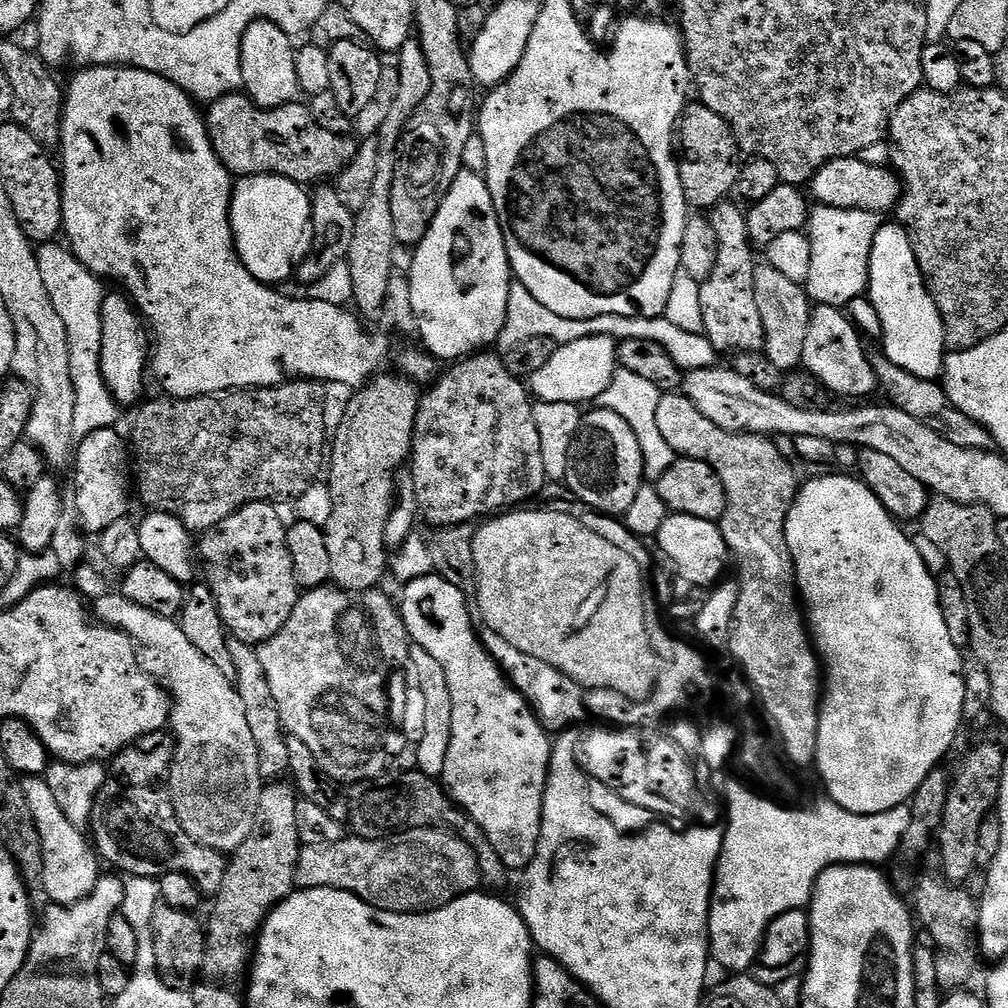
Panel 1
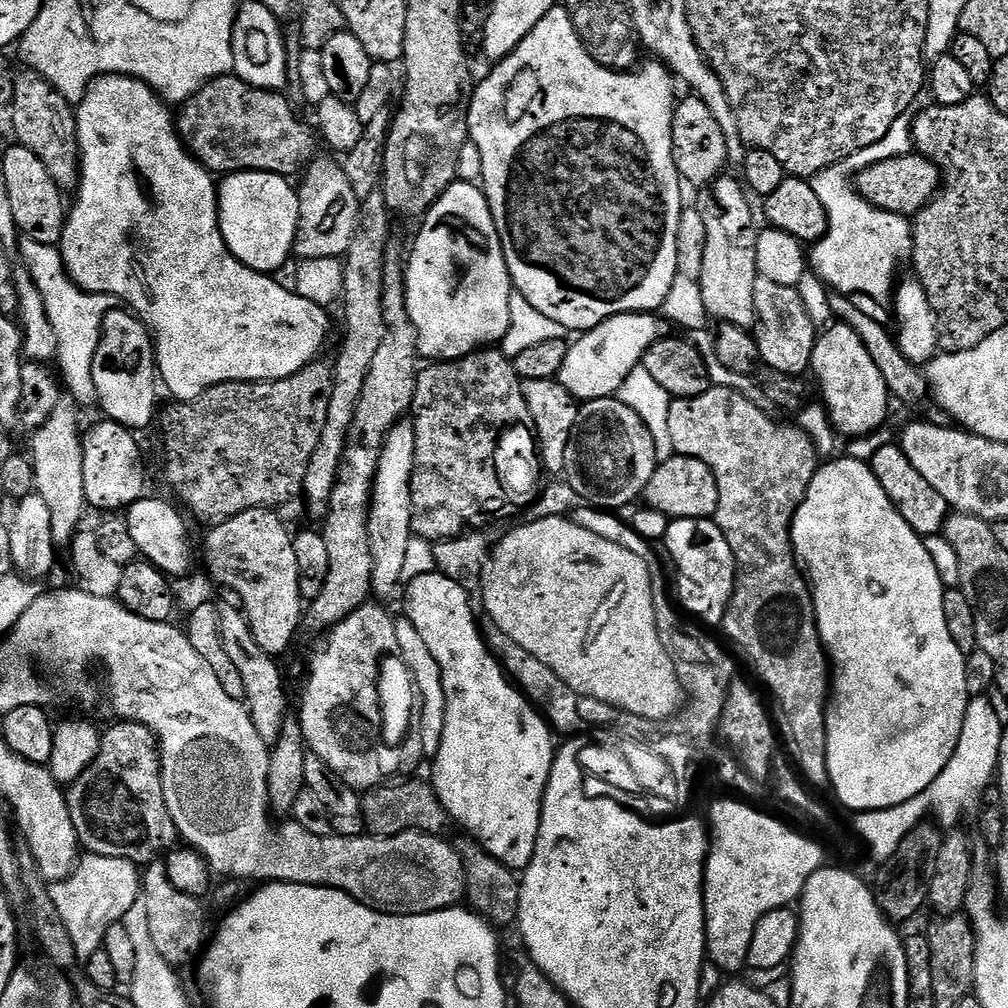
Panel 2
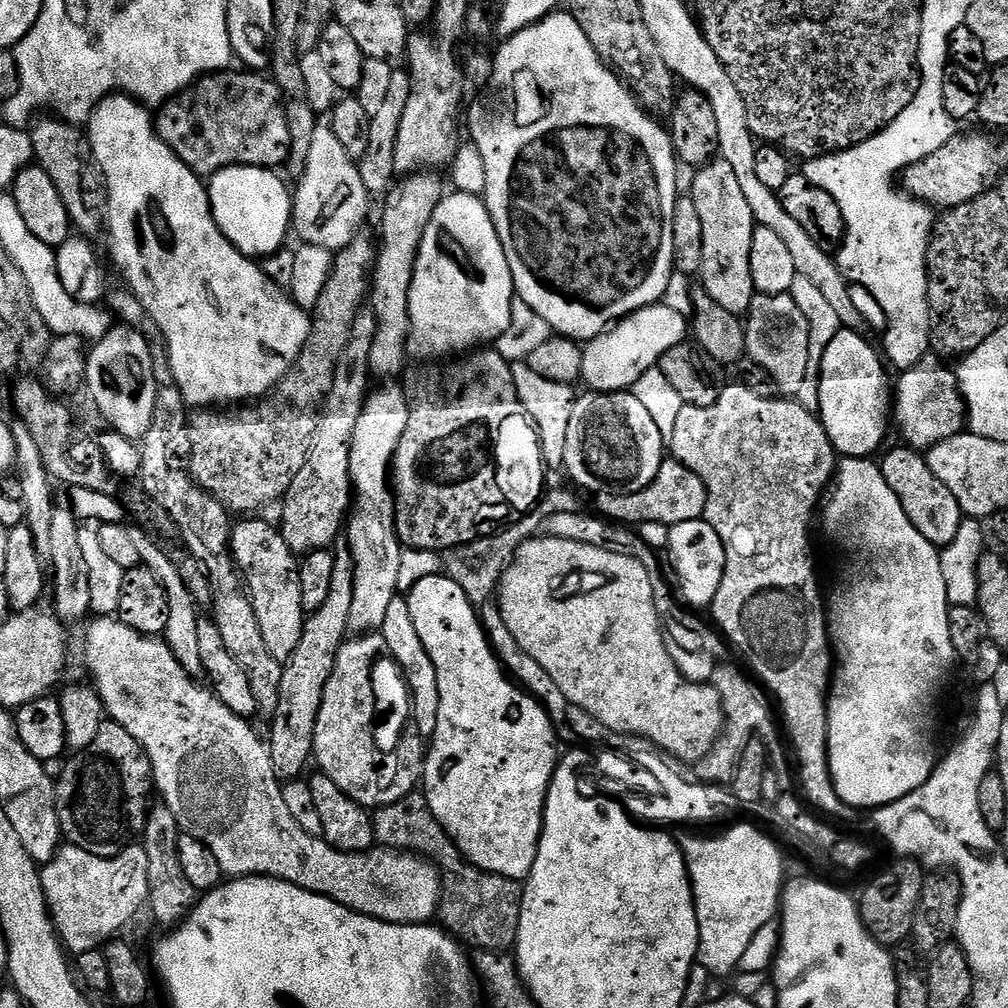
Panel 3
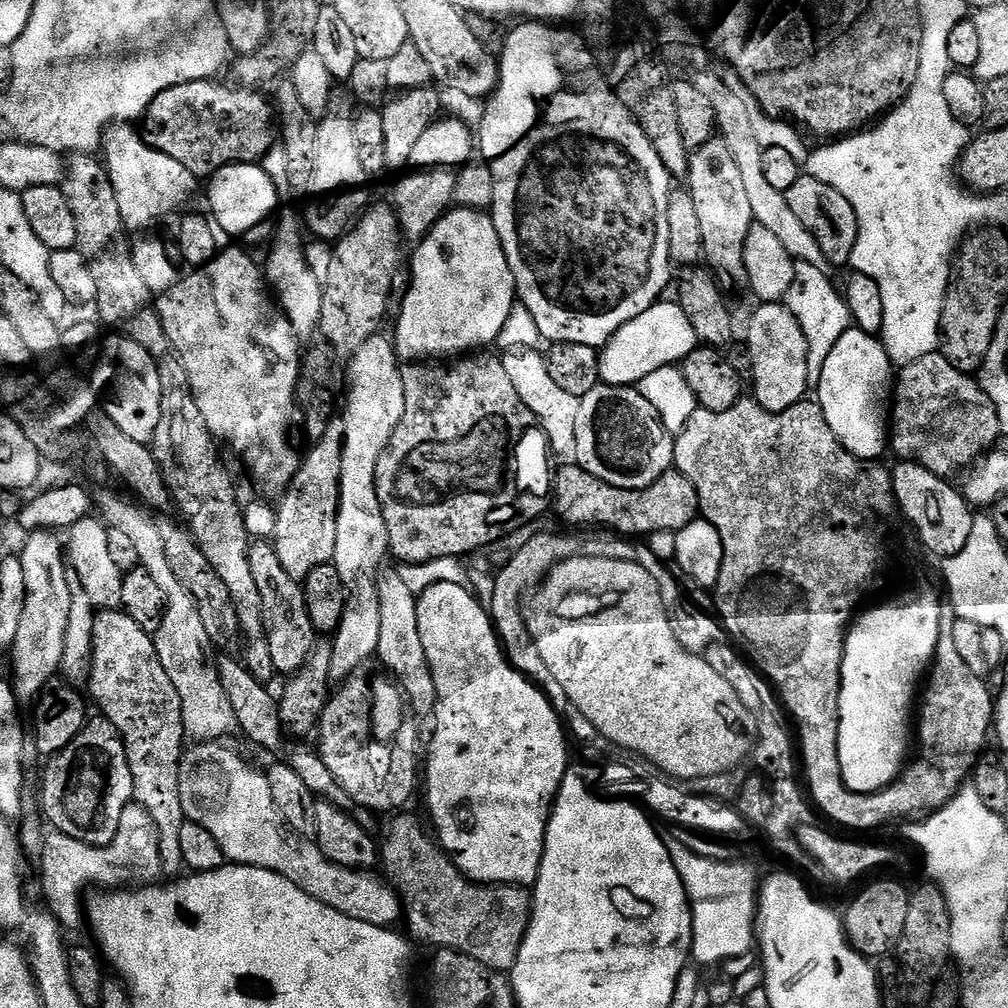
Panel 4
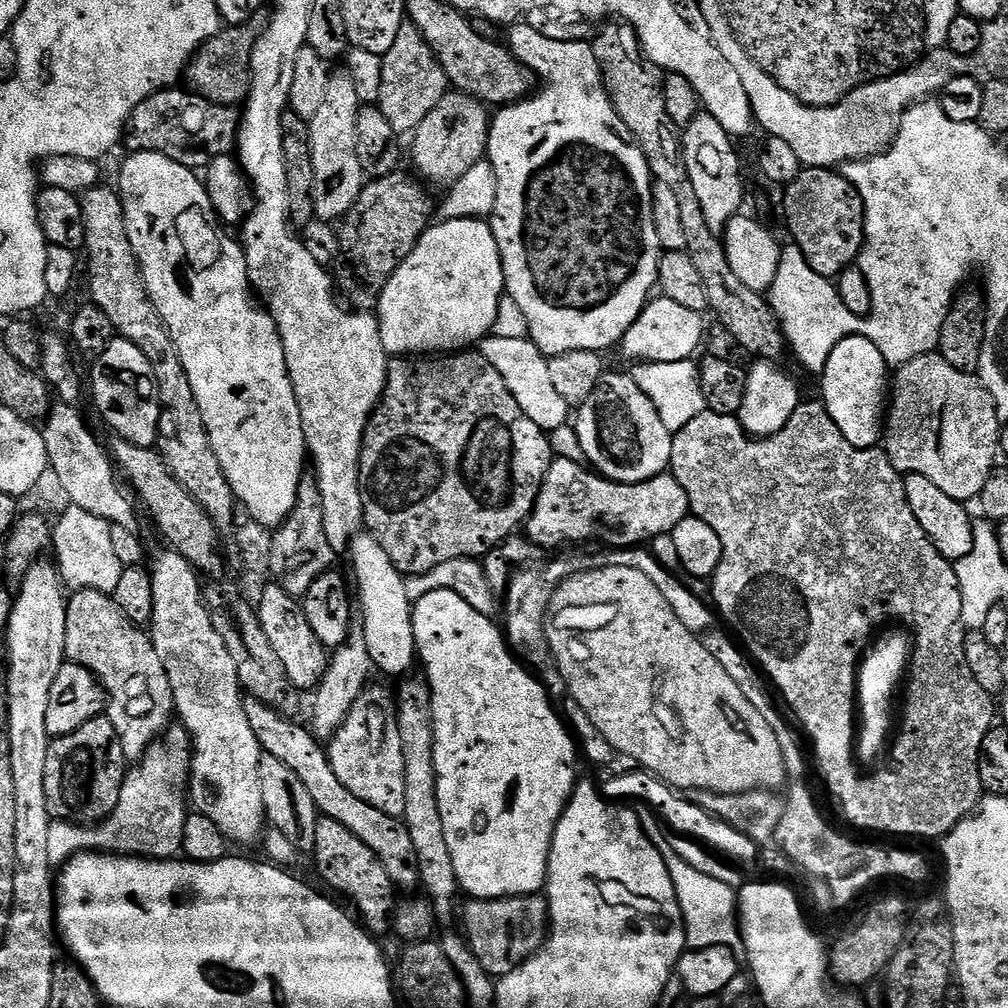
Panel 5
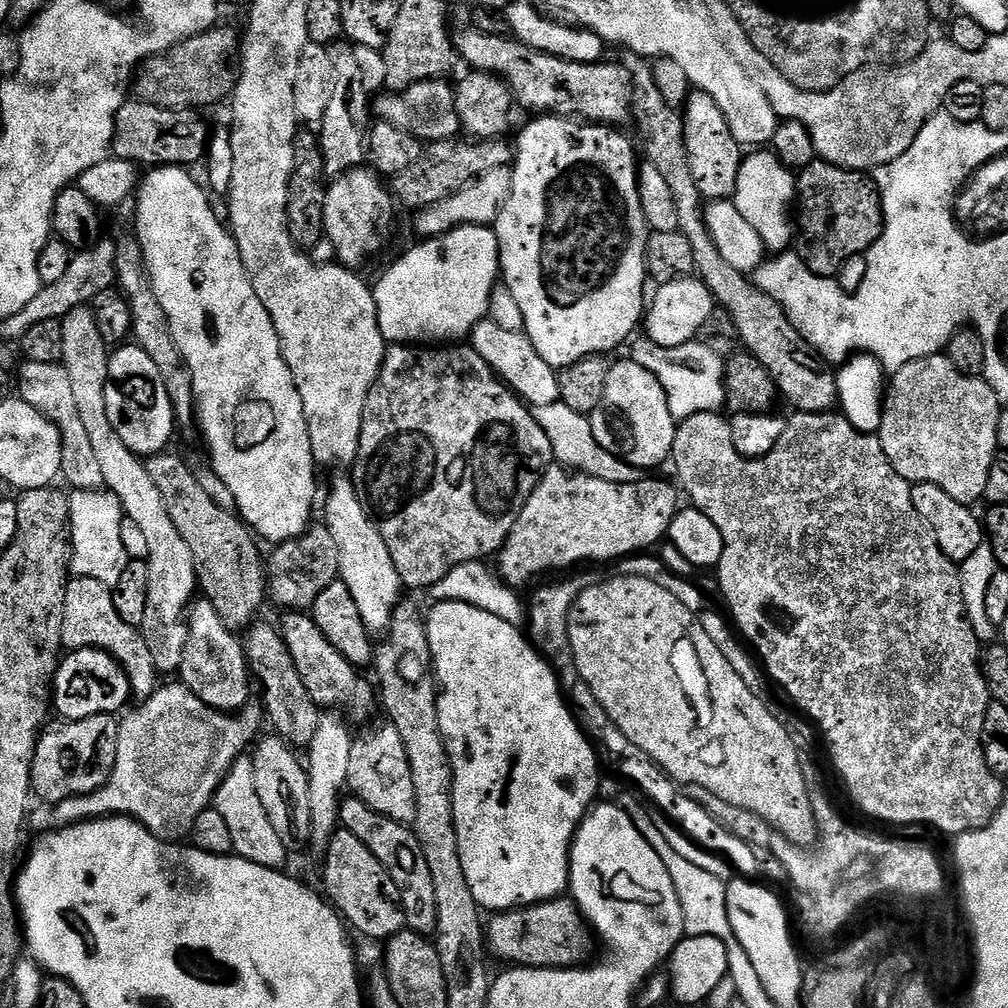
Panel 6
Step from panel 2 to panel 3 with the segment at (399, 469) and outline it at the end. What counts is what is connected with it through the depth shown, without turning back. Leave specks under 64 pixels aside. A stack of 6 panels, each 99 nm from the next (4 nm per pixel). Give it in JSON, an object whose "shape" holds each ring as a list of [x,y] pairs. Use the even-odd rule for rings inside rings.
{"shape":[[[388,382],[385,388],[380,388],[369,395],[364,403],[362,414],[358,418],[358,426],[354,426],[352,449],[350,450],[350,472],[352,476],[352,491],[354,503],[346,520],[346,543],[352,552],[354,562],[354,602],[350,605],[348,632],[352,634],[367,634],[383,629],[386,622],[386,609],[398,595],[398,570],[402,553],[402,545],[396,536],[396,502],[390,487],[390,465],[392,456],[406,432],[408,421],[408,398],[403,387]]]}

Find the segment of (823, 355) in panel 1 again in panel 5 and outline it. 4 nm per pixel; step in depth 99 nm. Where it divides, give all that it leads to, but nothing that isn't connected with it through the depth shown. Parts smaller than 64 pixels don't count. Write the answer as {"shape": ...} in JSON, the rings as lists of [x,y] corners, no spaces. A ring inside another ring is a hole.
{"shape":[[[862,334],[848,336],[830,354],[822,369],[820,392],[824,409],[842,430],[842,438],[855,448],[874,448],[882,440],[882,417],[886,412],[886,393],[890,388],[890,366],[884,355]]]}

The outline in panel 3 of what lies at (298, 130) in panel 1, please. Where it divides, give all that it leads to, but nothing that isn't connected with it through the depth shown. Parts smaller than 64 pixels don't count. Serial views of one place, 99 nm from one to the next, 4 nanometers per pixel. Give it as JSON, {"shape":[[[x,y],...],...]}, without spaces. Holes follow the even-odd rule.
{"shape":[[[256,70],[209,72],[177,96],[165,100],[155,113],[156,132],[187,168],[201,178],[211,178],[223,168],[266,168],[276,170],[287,161],[290,150],[290,126],[286,122],[284,94],[267,75]]]}

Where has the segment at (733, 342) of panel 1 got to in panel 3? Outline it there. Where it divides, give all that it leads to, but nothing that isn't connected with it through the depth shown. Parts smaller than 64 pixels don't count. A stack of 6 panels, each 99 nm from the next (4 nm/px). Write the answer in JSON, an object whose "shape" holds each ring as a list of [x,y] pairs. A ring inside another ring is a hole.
{"shape":[[[713,158],[695,169],[690,195],[698,206],[698,219],[702,222],[702,266],[699,283],[718,302],[730,310],[730,314],[743,317],[758,295],[754,286],[754,274],[750,270],[750,246],[754,242],[754,230],[758,227],[754,214],[742,194],[742,185],[734,175],[730,162]]]}

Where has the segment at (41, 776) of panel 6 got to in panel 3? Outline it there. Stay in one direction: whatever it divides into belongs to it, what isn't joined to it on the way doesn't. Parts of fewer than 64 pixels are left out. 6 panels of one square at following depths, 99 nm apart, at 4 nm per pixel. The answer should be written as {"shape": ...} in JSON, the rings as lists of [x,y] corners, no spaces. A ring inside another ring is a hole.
{"shape":[[[111,722],[101,724],[98,734],[94,734],[94,740],[73,756],[76,757],[61,770],[60,777],[57,775],[54,780],[56,809],[63,839],[95,856],[117,856],[132,838],[128,836],[135,832],[136,835],[143,833],[144,823],[148,820],[148,795],[154,792],[152,764],[144,753],[144,747],[122,726]]]}

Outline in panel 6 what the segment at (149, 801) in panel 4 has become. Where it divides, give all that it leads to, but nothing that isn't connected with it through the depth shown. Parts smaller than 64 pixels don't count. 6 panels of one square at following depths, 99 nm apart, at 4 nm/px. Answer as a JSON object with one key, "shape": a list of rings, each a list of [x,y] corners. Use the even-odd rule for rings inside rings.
{"shape":[[[76,576],[69,579],[66,586],[66,602],[62,610],[62,634],[60,643],[65,649],[101,648],[109,652],[123,667],[132,687],[132,696],[143,702],[156,693],[158,673],[154,660],[150,658],[150,648],[146,646],[143,635],[134,626],[118,618],[114,610],[114,598],[109,585],[94,578]]]}

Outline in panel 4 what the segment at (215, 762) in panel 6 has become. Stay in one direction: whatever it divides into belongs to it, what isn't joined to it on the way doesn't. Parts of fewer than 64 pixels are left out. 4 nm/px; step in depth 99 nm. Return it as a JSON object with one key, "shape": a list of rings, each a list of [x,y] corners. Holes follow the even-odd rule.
{"shape":[[[133,802],[122,810],[122,822],[118,822],[114,842],[99,848],[78,842],[78,838],[70,838],[70,834],[52,830],[45,835],[44,849],[39,854],[38,863],[40,884],[44,887],[43,903],[47,911],[51,912],[61,929],[76,928],[86,920],[86,908],[82,903],[86,892],[83,888],[100,884],[96,886],[115,890],[125,882],[152,882],[161,875],[158,826],[154,826],[154,818],[150,818],[142,805]]]}

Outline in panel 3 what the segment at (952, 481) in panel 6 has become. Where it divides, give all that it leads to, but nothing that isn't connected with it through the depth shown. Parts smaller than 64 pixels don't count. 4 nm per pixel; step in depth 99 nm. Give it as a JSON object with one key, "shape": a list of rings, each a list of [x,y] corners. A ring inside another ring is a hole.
{"shape":[[[929,354],[923,360],[918,361],[913,368],[903,369],[899,373],[900,381],[894,384],[894,424],[900,427],[904,435],[903,443],[907,447],[917,450],[933,448],[938,442],[942,442],[951,436],[959,436],[966,428],[966,409],[960,395],[960,389],[951,367],[941,362],[935,355]]]}

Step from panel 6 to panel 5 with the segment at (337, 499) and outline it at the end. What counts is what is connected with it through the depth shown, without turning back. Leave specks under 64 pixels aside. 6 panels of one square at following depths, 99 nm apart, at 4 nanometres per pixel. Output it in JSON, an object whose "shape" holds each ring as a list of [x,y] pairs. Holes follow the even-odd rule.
{"shape":[[[358,534],[352,539],[351,556],[351,575],[354,577],[354,592],[358,597],[358,620],[364,630],[366,650],[370,650],[370,658],[379,671],[381,668],[386,675],[396,676],[395,678],[407,677],[411,673],[408,671],[411,670],[412,663],[415,665],[418,657],[412,625],[414,604],[406,594],[406,578],[397,570],[394,562],[390,562],[390,554],[378,546],[371,534]]]}

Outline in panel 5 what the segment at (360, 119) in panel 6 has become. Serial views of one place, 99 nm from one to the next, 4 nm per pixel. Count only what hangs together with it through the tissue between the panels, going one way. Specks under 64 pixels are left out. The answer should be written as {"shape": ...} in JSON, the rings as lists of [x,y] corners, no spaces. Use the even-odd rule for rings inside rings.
{"shape":[[[333,71],[328,77],[326,95],[316,117],[308,126],[308,143],[312,146],[312,165],[314,166],[314,210],[315,219],[336,220],[348,215],[348,211],[356,205],[356,199],[360,197],[360,191],[366,183],[366,173],[362,162],[358,162],[358,146],[356,145],[356,127],[358,126],[358,114],[361,110],[361,102],[357,91],[354,90],[354,78],[348,76],[347,71]]]}

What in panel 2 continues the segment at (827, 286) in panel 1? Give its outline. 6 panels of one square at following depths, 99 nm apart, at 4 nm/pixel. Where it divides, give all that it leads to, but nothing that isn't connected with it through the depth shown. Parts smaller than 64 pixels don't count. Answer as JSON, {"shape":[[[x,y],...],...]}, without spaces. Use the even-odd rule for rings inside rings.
{"shape":[[[902,119],[890,126],[890,134],[886,134],[882,142],[856,152],[850,159],[811,177],[814,194],[818,194],[823,200],[834,198],[845,211],[839,220],[838,217],[832,216],[836,212],[835,206],[831,202],[825,203],[826,231],[824,237],[810,248],[811,271],[813,268],[822,279],[828,280],[833,293],[864,293],[879,302],[887,301],[887,296],[889,299],[893,295],[892,271],[896,268],[896,259],[899,256],[907,257],[912,251],[912,225],[903,216],[883,212],[867,204],[856,191],[850,177],[879,160],[909,155],[913,148],[913,129],[907,119]]]}

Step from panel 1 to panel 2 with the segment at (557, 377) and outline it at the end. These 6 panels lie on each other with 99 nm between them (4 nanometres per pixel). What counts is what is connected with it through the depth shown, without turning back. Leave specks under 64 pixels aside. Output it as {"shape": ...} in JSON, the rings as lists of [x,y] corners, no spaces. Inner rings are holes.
{"shape":[[[623,312],[620,316],[611,316],[606,322],[571,341],[558,382],[580,402],[615,397],[624,379],[635,368],[641,367],[646,350],[665,335],[664,328],[665,321],[656,314]]]}

